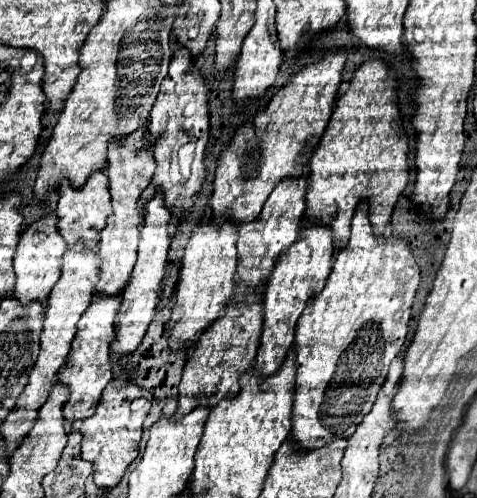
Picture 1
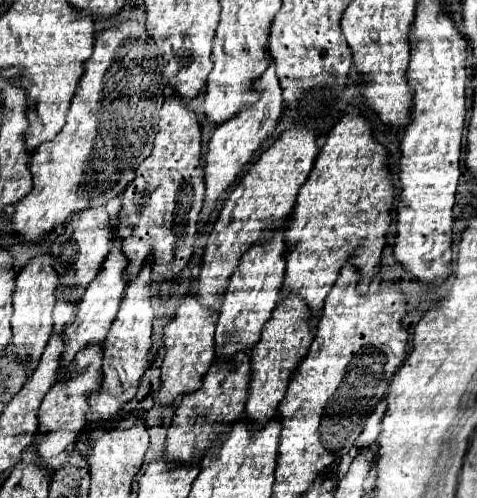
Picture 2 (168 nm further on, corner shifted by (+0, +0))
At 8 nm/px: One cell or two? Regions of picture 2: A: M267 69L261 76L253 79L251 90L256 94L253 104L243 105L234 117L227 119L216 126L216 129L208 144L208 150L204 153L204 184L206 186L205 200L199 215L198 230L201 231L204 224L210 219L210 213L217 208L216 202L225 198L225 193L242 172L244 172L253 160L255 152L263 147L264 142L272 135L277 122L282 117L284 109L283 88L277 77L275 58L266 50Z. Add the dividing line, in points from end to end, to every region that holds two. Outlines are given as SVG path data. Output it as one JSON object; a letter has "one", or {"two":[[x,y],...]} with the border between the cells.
{"A":"one"}

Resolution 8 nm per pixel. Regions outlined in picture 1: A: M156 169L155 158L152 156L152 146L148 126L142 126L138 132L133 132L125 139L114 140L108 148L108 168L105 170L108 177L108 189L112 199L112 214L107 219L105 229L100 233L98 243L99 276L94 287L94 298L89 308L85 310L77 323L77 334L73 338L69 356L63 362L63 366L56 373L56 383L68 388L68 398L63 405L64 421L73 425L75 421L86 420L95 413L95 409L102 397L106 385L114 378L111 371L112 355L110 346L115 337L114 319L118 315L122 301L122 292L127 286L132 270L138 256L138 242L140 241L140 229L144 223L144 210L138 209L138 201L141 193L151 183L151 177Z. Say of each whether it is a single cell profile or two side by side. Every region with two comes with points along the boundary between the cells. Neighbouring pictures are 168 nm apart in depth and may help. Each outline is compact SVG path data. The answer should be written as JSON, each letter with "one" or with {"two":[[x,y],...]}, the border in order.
{"A":{"two":[[121,294],[117,293],[112,296],[96,294],[94,296]]}}

